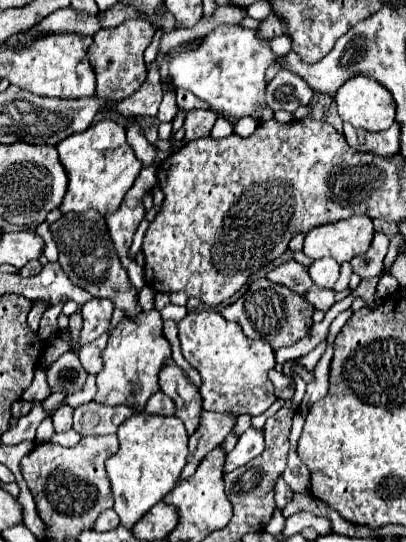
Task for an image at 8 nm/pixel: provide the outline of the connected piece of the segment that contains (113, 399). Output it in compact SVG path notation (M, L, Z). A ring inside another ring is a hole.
M143 310L141 316L133 320L123 318L117 328L109 334L107 348L103 352L105 368L97 374L97 396L95 402L101 404L125 404L135 410L143 410L149 396L159 390L159 368L163 368L165 360L171 356L171 344L163 334L163 318L157 310Z

